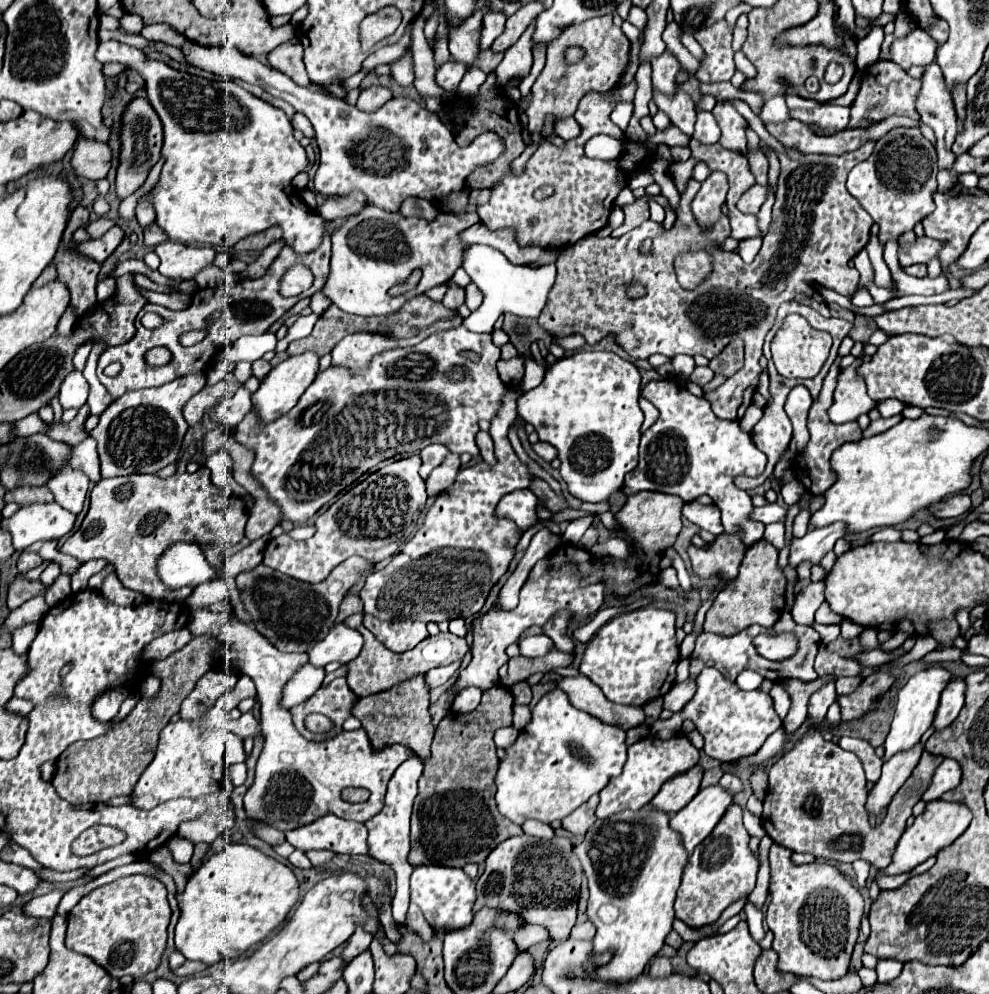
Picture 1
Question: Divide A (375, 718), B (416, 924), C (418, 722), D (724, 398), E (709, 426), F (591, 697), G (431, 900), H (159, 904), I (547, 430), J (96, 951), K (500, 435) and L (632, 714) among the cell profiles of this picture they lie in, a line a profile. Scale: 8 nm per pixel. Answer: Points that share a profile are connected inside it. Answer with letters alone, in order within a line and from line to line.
A C
B
D
E
F L
G
H J
I
K

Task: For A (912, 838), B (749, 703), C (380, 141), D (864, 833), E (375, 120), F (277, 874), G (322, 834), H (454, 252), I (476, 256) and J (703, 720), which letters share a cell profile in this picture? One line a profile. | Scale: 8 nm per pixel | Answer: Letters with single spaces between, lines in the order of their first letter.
A
B J
C E
D
F
G
H
I

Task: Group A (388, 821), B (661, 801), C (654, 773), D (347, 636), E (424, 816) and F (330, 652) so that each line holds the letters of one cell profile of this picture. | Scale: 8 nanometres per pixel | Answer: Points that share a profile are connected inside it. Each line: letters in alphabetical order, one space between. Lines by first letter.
A
B
C
D F
E

